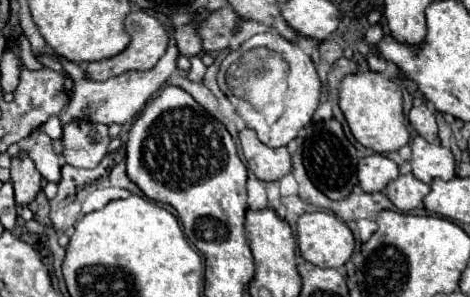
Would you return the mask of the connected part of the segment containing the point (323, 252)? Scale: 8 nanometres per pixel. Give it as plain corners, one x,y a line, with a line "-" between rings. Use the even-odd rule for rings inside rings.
324,211
304,213
297,221
295,235
300,255
306,261
314,263
316,267
334,267
334,269
340,269
350,259
350,255
354,251
352,231
334,213
324,213

